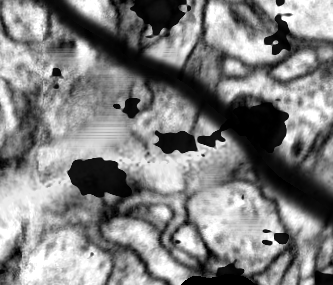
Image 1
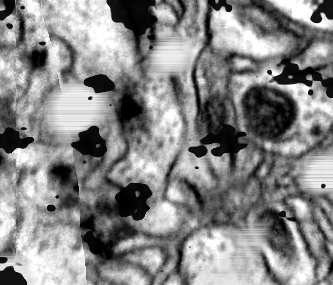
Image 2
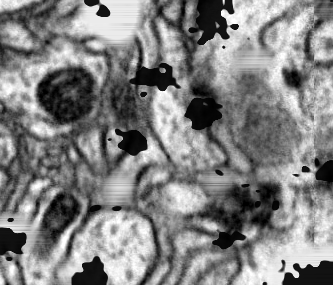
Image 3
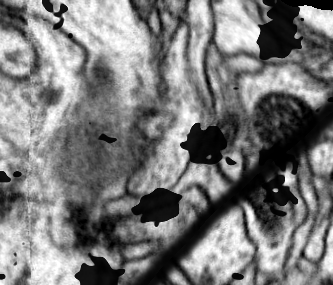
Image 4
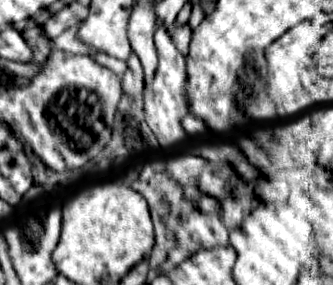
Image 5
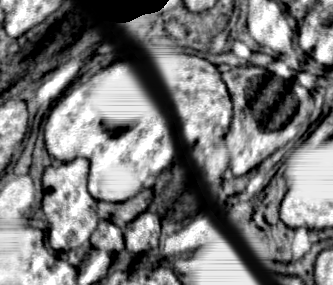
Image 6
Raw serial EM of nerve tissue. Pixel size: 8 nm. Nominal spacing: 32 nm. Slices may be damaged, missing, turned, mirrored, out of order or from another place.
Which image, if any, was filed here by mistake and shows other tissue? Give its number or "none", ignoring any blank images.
6

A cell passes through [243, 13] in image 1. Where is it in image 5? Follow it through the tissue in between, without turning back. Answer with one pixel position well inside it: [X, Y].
[74, 15]

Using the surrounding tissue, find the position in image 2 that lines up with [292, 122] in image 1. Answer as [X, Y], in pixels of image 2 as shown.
[307, 112]

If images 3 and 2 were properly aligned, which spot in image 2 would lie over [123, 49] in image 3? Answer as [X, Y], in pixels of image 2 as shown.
[212, 68]

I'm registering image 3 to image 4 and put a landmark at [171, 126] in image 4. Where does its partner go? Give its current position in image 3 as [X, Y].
[178, 103]

